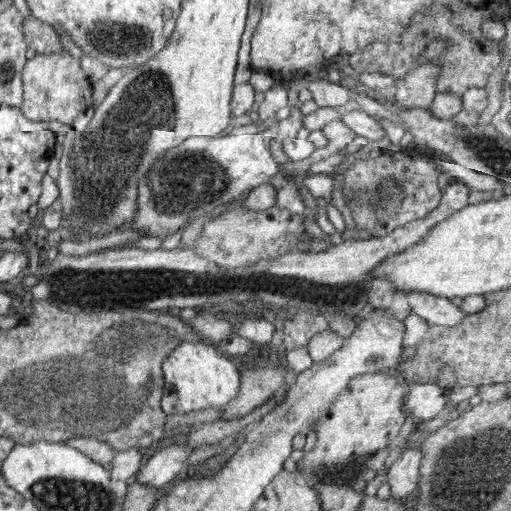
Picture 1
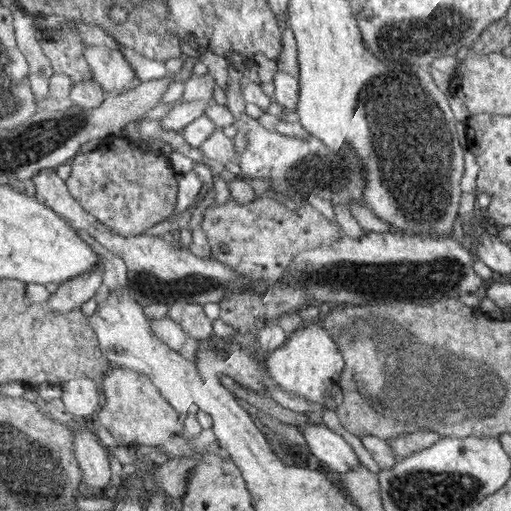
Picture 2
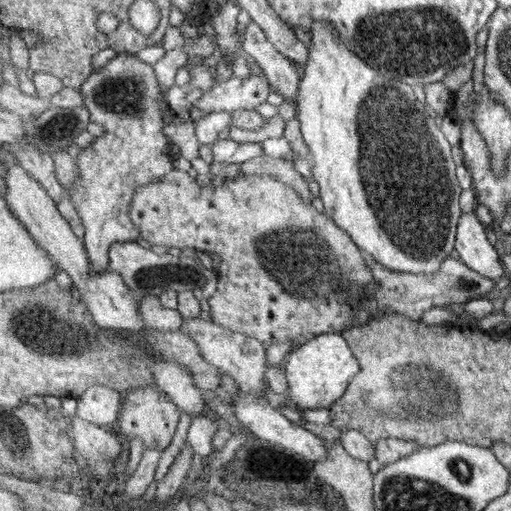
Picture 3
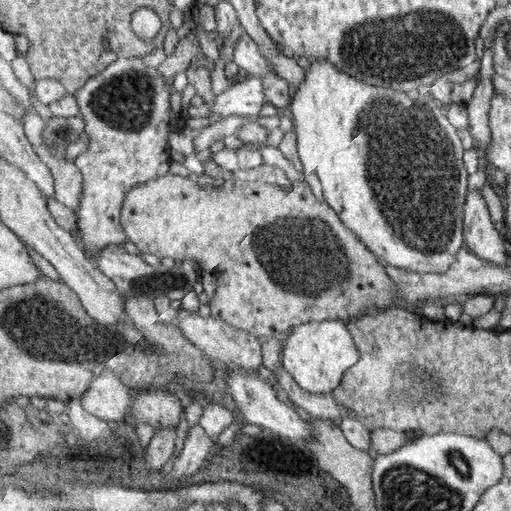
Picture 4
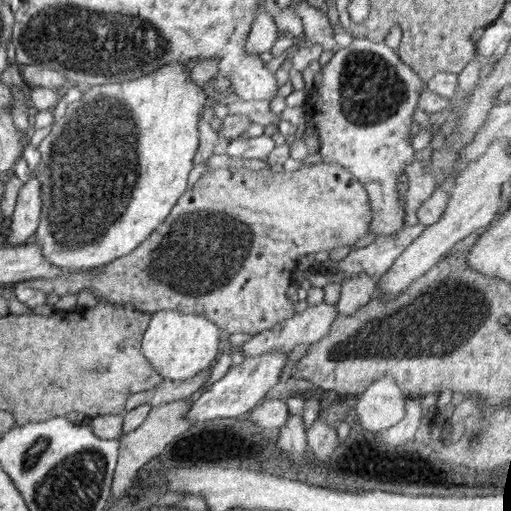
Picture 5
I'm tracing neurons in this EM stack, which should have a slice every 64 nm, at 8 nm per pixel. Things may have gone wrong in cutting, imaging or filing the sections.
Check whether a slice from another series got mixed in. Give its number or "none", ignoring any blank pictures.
none

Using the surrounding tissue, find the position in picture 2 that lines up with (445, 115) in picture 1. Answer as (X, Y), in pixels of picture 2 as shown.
(87, 104)

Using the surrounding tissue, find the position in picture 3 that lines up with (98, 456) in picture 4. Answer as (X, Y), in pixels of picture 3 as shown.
(98, 460)

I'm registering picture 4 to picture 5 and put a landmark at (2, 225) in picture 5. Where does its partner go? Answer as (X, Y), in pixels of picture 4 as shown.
(503, 235)

